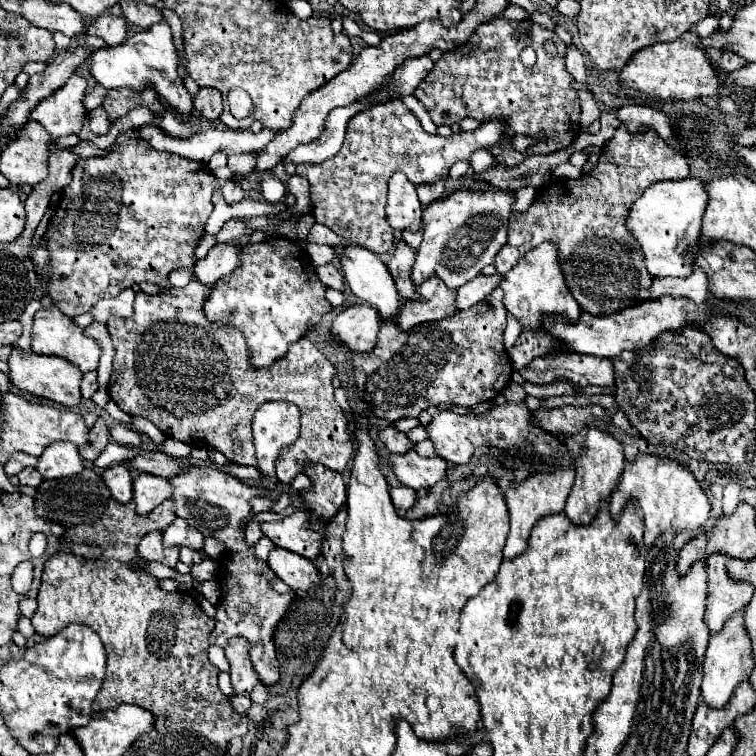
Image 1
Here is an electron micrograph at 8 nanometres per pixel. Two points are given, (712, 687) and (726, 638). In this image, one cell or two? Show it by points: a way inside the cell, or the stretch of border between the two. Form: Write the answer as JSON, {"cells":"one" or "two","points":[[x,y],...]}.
{"cells":"one","points":[[720,663]]}

